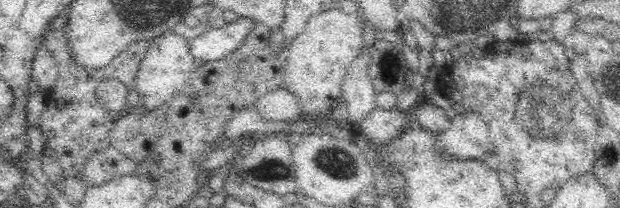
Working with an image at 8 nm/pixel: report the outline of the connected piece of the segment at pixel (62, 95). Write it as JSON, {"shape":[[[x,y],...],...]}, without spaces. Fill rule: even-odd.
{"shape":[[[65,30],[52,31],[44,37],[43,47],[47,48],[57,62],[59,77],[55,82],[53,91],[46,94],[45,111],[41,114],[36,127],[41,129],[41,135],[45,138],[45,146],[52,149],[59,158],[59,163],[63,169],[63,176],[81,177],[83,163],[96,153],[105,150],[110,146],[109,129],[113,123],[125,114],[137,113],[146,114],[149,110],[141,104],[141,98],[134,89],[135,78],[140,68],[141,60],[145,57],[150,42],[138,41],[130,43],[126,47],[125,53],[121,53],[114,58],[112,63],[106,68],[83,69],[73,64],[69,46],[67,46],[67,36]],[[114,77],[125,84],[127,88],[127,103],[125,108],[119,112],[112,112],[105,109],[97,99],[97,86],[100,81]]]}

